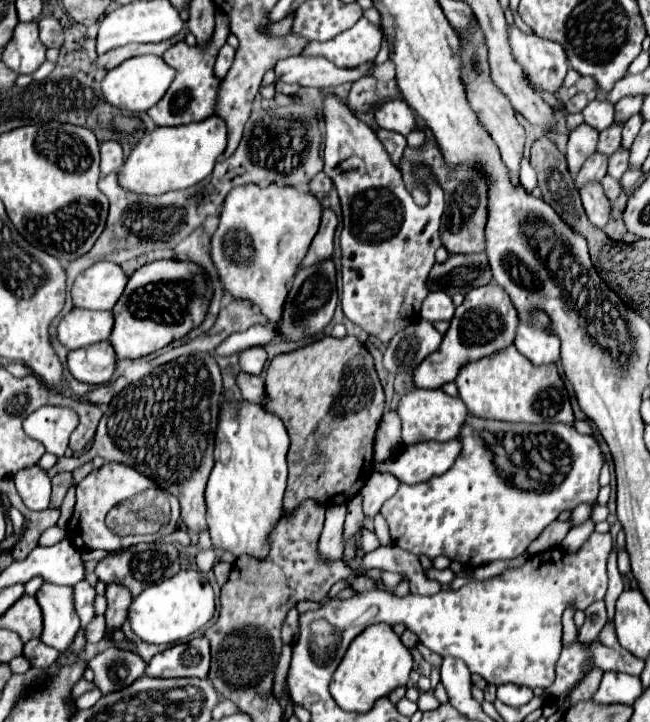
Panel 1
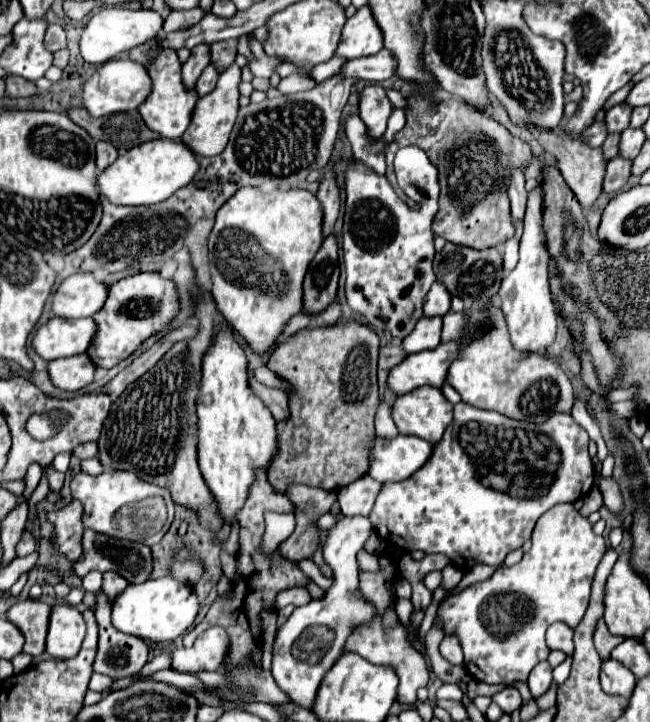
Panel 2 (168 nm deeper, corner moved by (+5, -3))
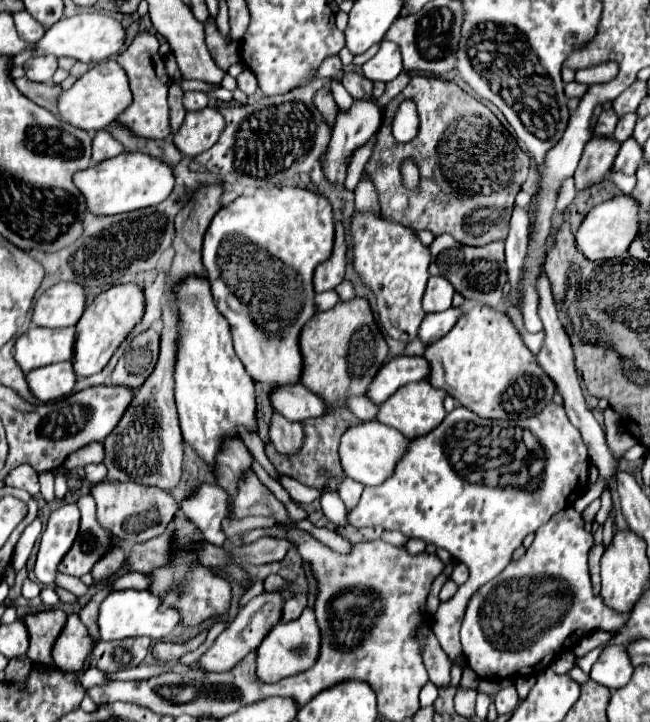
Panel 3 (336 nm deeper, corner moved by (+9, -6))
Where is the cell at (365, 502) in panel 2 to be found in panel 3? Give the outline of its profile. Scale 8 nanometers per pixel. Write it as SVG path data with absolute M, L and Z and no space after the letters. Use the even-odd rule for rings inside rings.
M344 478L344 480L342 480L342 484L340 484L340 488L338 488L338 494L340 494L340 498L344 500L344 504L346 504L348 510L352 510L352 508L358 504L362 490L364 490L364 486L362 486L360 482L350 480L350 478Z

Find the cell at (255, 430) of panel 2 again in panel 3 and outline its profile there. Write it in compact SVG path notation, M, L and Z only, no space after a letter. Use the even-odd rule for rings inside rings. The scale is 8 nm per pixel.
M190 276L174 286L178 306L178 352L174 364L174 394L184 440L192 444L198 456L214 468L214 456L222 438L238 436L236 426L248 426L256 432L256 392L254 382L244 370L232 348L230 326L218 312L208 278Z

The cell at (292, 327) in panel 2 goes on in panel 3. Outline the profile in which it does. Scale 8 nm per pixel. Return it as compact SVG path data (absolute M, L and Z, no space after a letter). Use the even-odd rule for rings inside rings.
M336 290L320 292L320 294L316 296L316 306L318 306L318 310L328 310L328 308L332 308L332 306L334 306L338 300L340 300L340 298L338 298Z

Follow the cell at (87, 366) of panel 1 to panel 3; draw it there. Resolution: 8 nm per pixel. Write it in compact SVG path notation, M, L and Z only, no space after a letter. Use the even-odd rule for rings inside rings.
M58 362L58 364L36 368L28 372L26 378L28 378L28 388L32 390L38 402L50 402L70 394L76 382L70 362Z

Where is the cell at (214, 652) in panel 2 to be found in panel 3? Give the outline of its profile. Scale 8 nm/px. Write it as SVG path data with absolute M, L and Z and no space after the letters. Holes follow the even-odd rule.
M264 590L256 598L252 598L248 602L248 606L244 606L240 610L236 620L216 638L212 648L200 658L200 664L208 672L224 672L224 670L230 670L232 666L236 666L236 662L240 662L246 654L256 650L260 646L260 642L266 638L266 634L280 622L282 606L284 606L284 596L282 596L280 590L276 590L276 592L266 592Z

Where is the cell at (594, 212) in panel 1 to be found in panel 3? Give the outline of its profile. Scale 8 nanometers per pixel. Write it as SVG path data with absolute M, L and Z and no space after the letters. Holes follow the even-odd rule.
M592 136L584 148L582 160L576 168L576 190L584 190L600 180L612 168L620 144L612 136Z

